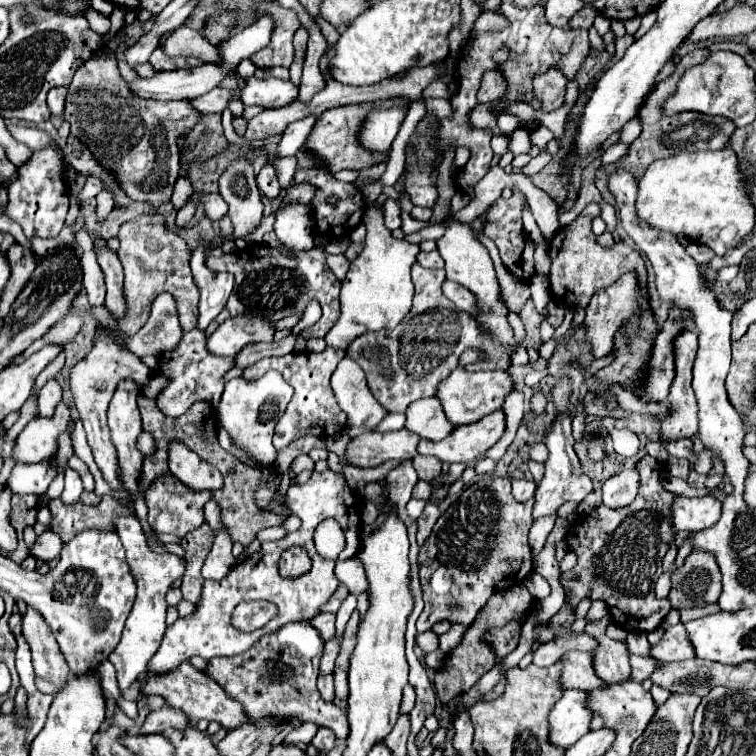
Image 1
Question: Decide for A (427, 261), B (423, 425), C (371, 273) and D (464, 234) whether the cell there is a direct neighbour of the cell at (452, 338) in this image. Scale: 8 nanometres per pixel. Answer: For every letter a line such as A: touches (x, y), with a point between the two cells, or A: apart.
A: touches (428, 267)
B: touches (417, 400)
C: touches (401, 320)
D: touches (493, 334)

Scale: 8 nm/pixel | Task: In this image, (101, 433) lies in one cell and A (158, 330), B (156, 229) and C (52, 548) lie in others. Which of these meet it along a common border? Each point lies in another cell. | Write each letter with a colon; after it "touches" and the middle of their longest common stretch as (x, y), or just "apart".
A: touches (133, 353)
B: touches (113, 341)
C: apart

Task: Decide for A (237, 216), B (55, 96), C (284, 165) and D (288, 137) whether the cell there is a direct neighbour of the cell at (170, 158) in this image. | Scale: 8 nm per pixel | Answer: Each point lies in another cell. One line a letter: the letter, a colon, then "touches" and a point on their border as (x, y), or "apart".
A: apart
B: touches (65, 100)
C: apart
D: apart

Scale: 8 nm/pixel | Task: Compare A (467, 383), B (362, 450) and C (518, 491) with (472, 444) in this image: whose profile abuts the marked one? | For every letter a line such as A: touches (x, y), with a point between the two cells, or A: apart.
A: touches (479, 418)
B: touches (417, 446)
C: apart

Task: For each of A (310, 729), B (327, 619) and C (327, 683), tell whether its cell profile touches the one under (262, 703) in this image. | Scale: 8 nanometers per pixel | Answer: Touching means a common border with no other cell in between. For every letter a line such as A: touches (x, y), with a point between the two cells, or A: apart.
A: touches (311, 721)
B: touches (317, 631)
C: touches (319, 690)

